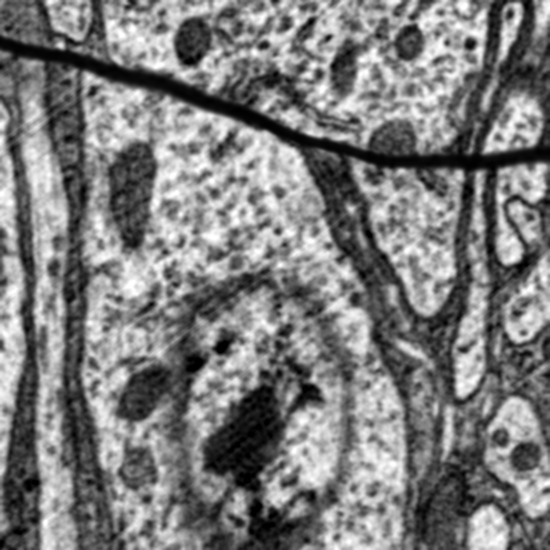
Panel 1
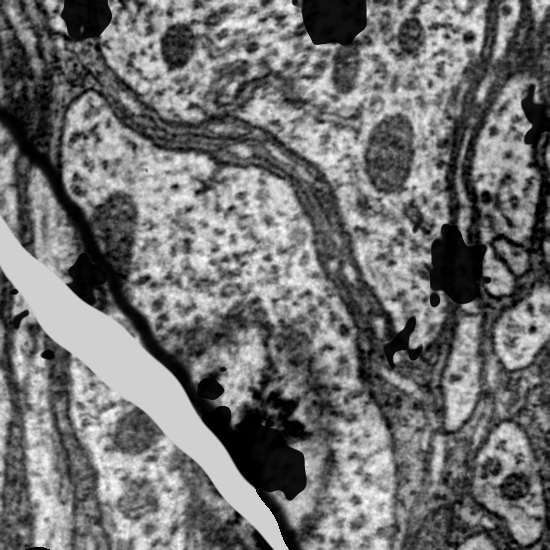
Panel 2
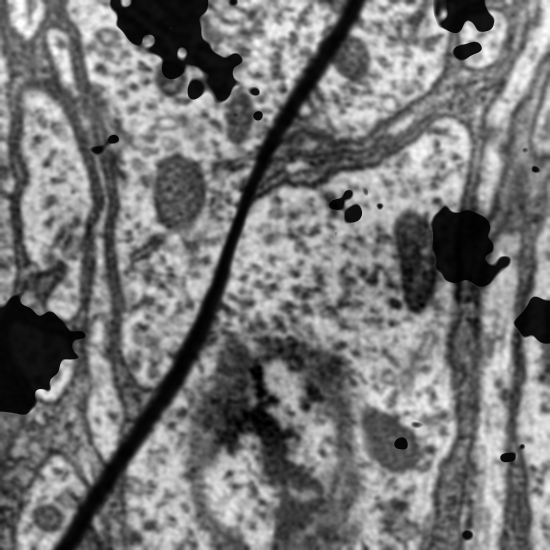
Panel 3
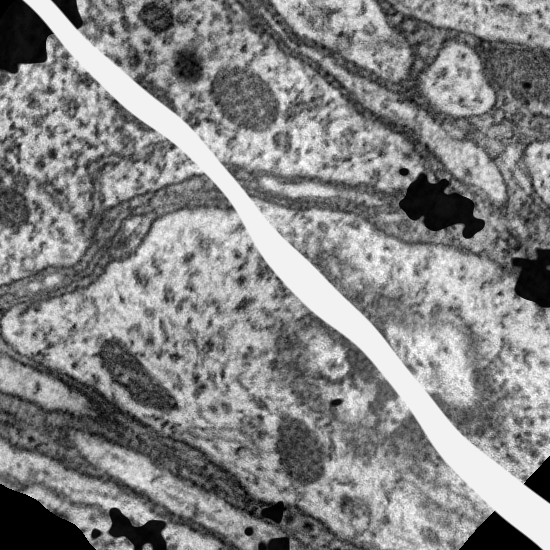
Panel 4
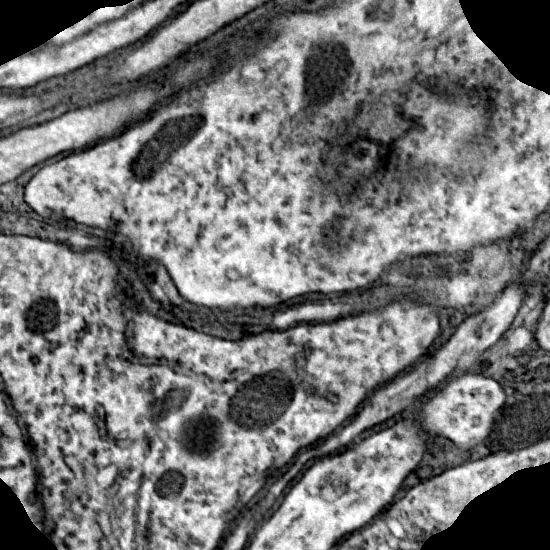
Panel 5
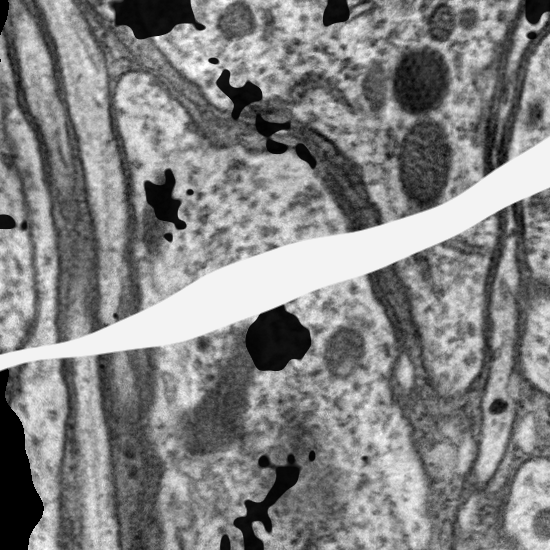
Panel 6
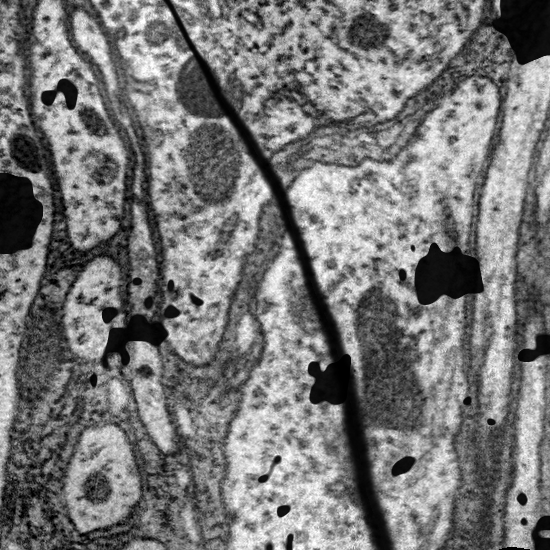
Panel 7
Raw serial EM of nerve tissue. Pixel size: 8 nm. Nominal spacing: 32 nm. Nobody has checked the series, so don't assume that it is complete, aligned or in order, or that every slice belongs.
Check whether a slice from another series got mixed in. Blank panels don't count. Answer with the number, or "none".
none

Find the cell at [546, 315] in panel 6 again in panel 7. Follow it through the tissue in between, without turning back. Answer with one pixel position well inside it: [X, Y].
[93, 319]

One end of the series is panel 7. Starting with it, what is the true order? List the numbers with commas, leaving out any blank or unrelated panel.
7, 6, 5, 4, 3, 2, 1

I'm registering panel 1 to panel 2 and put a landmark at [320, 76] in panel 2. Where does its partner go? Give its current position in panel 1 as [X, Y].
[319, 82]

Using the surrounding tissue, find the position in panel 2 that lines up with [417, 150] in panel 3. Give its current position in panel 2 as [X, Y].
[116, 132]

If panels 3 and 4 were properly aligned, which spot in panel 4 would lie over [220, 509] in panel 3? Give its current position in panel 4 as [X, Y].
[467, 350]

